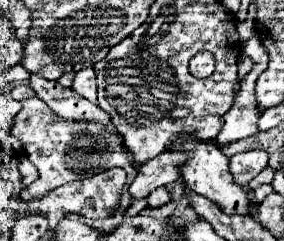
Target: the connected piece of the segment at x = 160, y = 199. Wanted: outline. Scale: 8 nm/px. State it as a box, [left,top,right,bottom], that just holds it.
[147,187,171,207]

